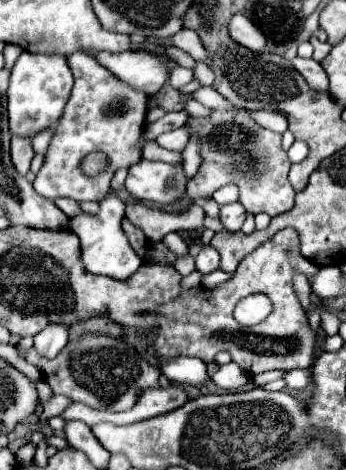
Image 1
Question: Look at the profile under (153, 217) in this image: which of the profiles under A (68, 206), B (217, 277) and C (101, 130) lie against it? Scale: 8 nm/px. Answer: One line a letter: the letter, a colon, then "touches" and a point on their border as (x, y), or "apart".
A: apart
B: apart
C: apart

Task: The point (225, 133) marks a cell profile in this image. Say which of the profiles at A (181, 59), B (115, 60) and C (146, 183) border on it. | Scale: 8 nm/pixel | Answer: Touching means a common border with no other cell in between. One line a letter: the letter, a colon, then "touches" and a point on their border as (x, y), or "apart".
A: apart
B: apart
C: touches (185, 187)

